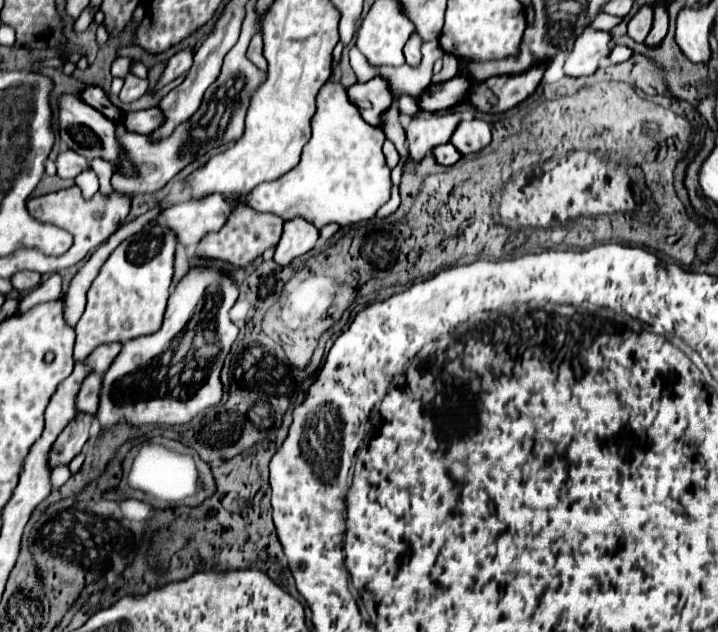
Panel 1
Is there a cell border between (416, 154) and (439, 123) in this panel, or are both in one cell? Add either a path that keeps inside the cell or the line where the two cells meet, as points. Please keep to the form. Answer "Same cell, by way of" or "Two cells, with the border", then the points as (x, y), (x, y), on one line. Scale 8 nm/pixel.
Same cell, by way of (425, 136)

